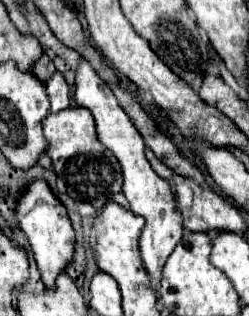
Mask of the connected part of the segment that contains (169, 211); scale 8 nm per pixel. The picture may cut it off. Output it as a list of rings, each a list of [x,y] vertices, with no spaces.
[[[82,60],[76,70],[76,100],[80,106],[84,106],[92,112],[92,116],[96,120],[96,132],[98,132],[100,142],[108,150],[112,150],[114,156],[118,156],[118,162],[120,162],[122,174],[124,174],[122,192],[130,202],[130,210],[134,214],[146,218],[146,226],[140,236],[140,252],[142,252],[144,266],[152,278],[152,284],[154,284],[154,288],[158,288],[162,266],[184,234],[182,216],[178,216],[176,208],[174,208],[174,192],[170,192],[170,184],[166,184],[166,180],[162,180],[152,170],[150,162],[144,156],[142,136],[138,136],[138,130],[134,128],[134,124],[130,122],[130,118],[126,118],[124,110],[118,106],[114,92],[102,82],[102,78],[92,70],[92,66],[86,60]]]

